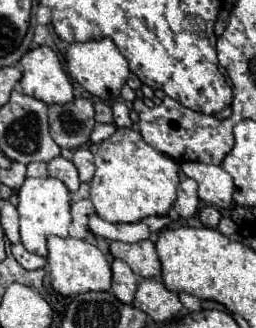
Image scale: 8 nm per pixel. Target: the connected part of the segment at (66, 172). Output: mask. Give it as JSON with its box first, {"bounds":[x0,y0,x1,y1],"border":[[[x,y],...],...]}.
{"bounds":[48,156,80,192],"border":[[[56,156],[56,158],[52,158],[52,160],[48,162],[48,174],[50,174],[52,178],[62,180],[62,182],[68,186],[70,192],[76,192],[78,186],[80,186],[76,166],[74,166],[70,160],[62,158],[62,156]]]}

